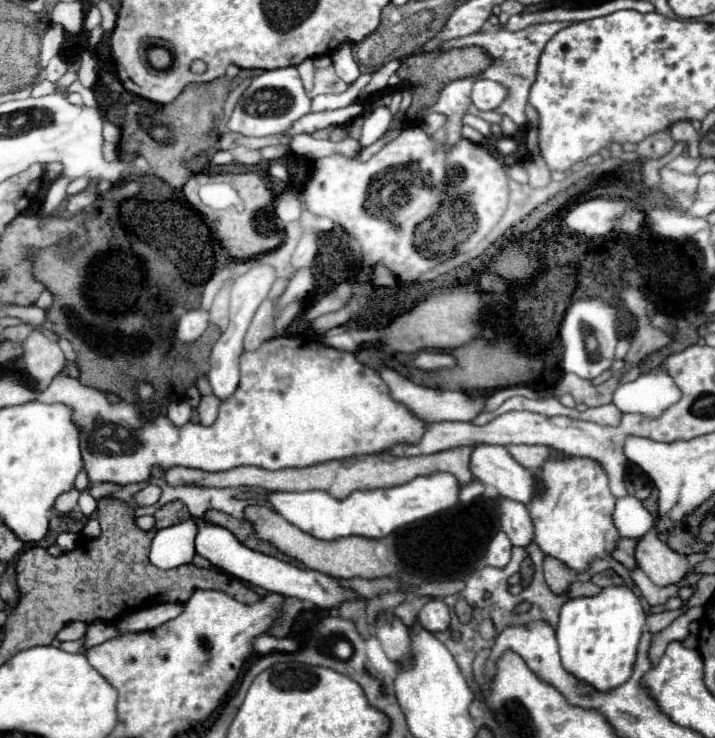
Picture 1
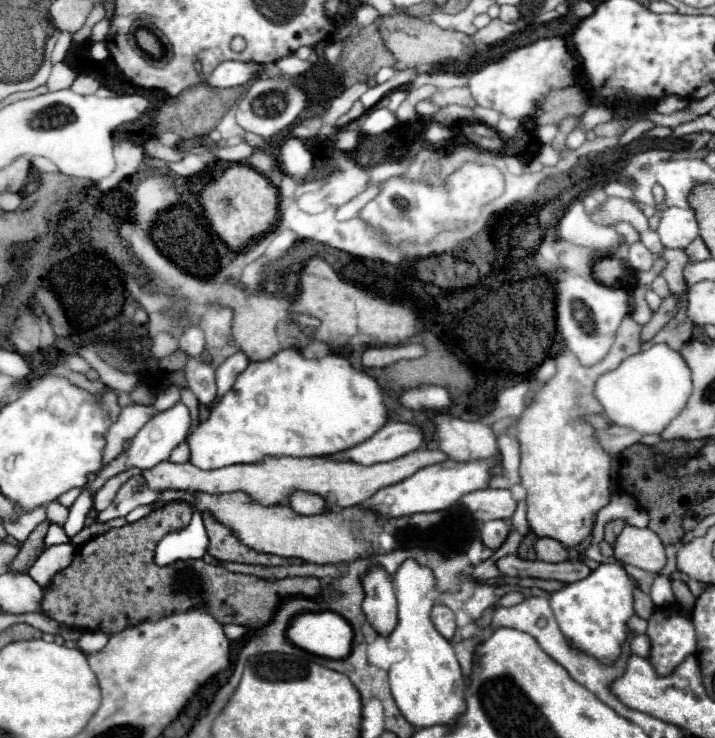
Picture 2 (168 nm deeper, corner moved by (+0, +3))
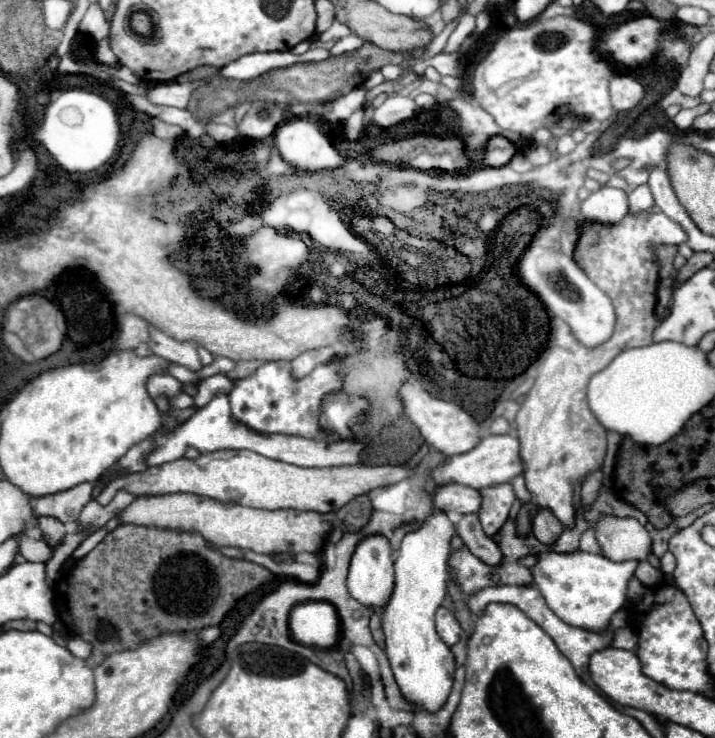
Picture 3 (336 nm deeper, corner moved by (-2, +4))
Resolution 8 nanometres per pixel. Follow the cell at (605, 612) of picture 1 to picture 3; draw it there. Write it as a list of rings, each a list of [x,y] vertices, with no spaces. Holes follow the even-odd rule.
[[[543,551],[537,553],[537,563],[531,567],[533,585],[541,591],[549,609],[569,625],[601,631],[609,625],[615,611],[619,611],[627,601],[627,583],[637,567],[633,561],[615,563],[603,555],[593,555],[585,551],[557,553]]]

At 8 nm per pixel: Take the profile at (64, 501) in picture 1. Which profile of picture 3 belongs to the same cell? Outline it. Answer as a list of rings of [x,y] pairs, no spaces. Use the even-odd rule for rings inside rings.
[[[49,517],[39,519],[39,525],[37,527],[41,529],[43,539],[47,541],[49,547],[57,547],[57,543],[61,543],[61,539],[65,537],[65,527],[57,519],[49,519]]]

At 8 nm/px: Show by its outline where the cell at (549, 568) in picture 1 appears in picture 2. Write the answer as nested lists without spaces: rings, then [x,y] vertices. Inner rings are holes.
[[[539,538],[535,544],[535,552],[541,562],[549,562],[549,564],[559,564],[569,560],[569,550],[551,538]]]

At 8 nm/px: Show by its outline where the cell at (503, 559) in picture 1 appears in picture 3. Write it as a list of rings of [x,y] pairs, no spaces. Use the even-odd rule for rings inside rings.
[[[501,483],[501,485],[491,485],[479,489],[481,493],[481,509],[479,509],[479,519],[483,525],[485,535],[493,537],[493,531],[501,529],[501,523],[509,517],[511,503],[515,501],[515,491],[511,483]]]

